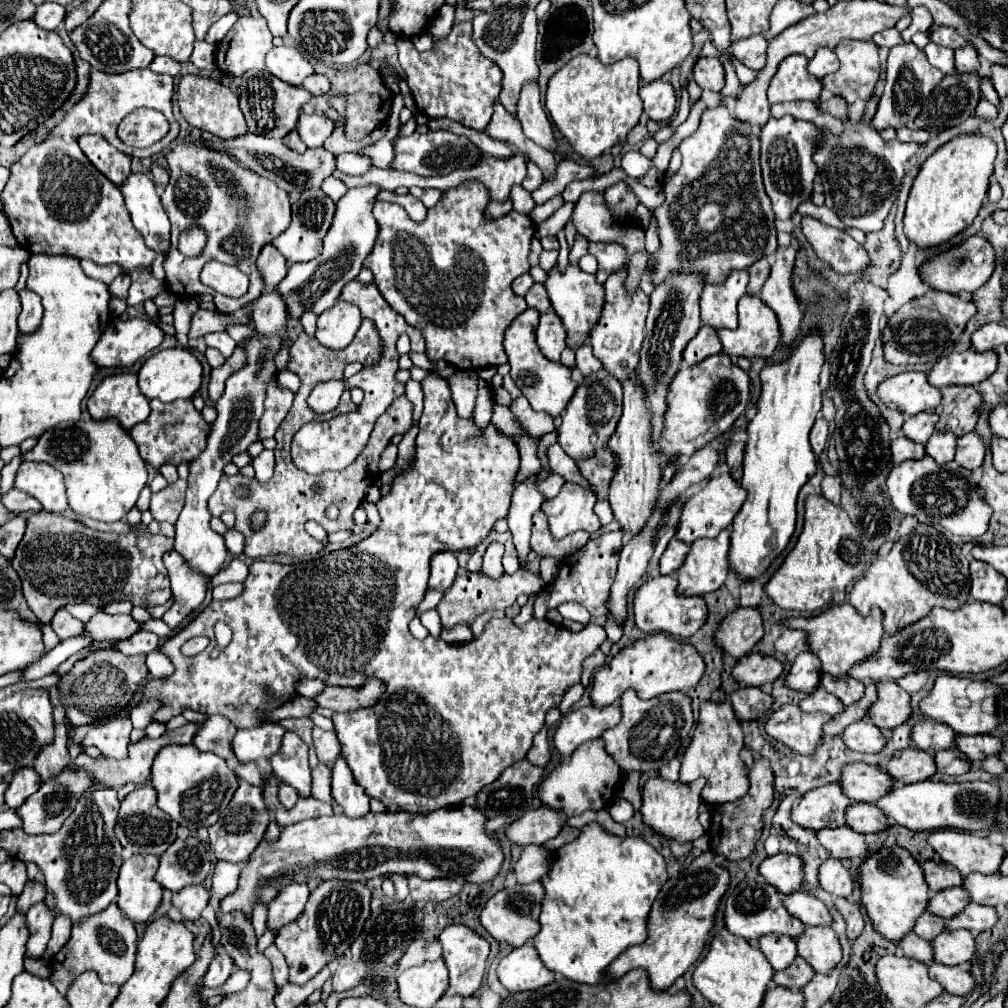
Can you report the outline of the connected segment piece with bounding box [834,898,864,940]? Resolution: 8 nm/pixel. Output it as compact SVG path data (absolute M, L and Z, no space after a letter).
M836 898L834 904L836 904L838 912L842 914L842 918L846 920L846 936L848 936L848 940L858 938L862 928L864 928L864 916L862 916L860 908L850 898Z

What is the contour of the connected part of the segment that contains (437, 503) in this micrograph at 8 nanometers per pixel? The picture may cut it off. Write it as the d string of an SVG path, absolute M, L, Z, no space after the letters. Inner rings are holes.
M430 370L428 376L422 380L422 390L424 390L424 412L419 420L418 438L416 438L416 460L410 468L410 472L398 476L394 480L392 492L388 496L384 496L376 506L380 512L380 526L376 532L372 532L368 538L360 540L358 544L344 548L344 550L334 550L328 554L322 554L318 558L306 560L306 562L298 562L298 564L278 564L278 562L268 562L268 560L254 560L250 564L250 572L248 578L244 580L244 592L236 598L230 600L212 600L192 622L188 622L180 632L176 632L172 638L168 638L160 652L166 654L172 664L174 664L174 674L168 678L150 678L144 686L142 686L142 698L140 702L148 702L148 700L158 700L160 706L154 710L152 714L152 722L162 722L166 724L172 716L182 714L184 710L198 710L204 714L224 714L234 726L238 728L252 728L256 724L260 724L258 720L258 712L264 710L274 710L280 704L284 704L286 700L292 698L294 692L294 682L302 680L302 678L318 678L324 684L338 684L338 686L348 686L348 688L362 688L364 682L368 678L378 678L382 680L382 684L386 686L384 696L372 706L372 708L360 708L358 712L334 712L332 714L332 722L338 734L338 740L342 744L342 754L356 778L356 782L360 786L366 788L366 794L372 798L378 798L386 804L386 808L390 812L432 812L436 808L444 808L444 806L458 806L466 796L476 796L476 792L484 786L490 784L492 780L496 780L500 776L500 772L504 772L504 768L512 766L514 762L522 760L526 756L526 752L532 746L534 736L540 732L542 724L544 724L544 716L546 712L560 704L562 694L566 688L570 688L572 684L580 682L580 672L582 672L582 660L592 654L606 638L604 628L596 626L596 624L588 624L584 626L582 632L570 632L564 626L558 624L550 624L548 620L538 620L532 618L530 622L516 626L512 622L512 618L490 618L484 626L484 632L478 638L472 638L466 644L448 644L442 638L435 638L428 635L424 640L416 640L410 630L408 624L410 620L416 616L416 608L422 602L426 588L428 588L428 576L430 576L430 556L434 556L440 550L468 550L468 548L476 548L494 528L494 524L502 518L508 516L508 508L510 508L510 498L512 498L512 490L516 484L516 474L520 468L520 456L516 452L516 444L512 444L512 440L506 440L504 436L500 436L500 432L496 432L496 428L492 428L492 424L480 432L480 428L476 428L476 424L472 424L472 420L462 420L456 414L456 406L452 402L452 392L448 382L436 372ZM218 620L224 620L230 628L232 628L232 640L230 644L218 654L216 660L210 658L210 652L214 648L214 624ZM194 636L208 636L210 638L210 646L200 652L194 658L186 658L180 654L180 646L194 638Z

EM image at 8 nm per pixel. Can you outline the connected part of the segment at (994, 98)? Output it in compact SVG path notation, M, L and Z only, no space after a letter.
M987 76L982 77L980 90L982 95L994 106L998 106L998 104L1000 104L998 94L991 83L990 77Z

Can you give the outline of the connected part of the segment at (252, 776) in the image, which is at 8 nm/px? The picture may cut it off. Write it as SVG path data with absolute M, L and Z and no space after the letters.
M236 762L234 772L238 774L238 778L244 778L244 780L250 782L250 784L256 784L256 786L262 786L262 784L264 784L264 776L258 772L256 762L246 762L246 764Z

